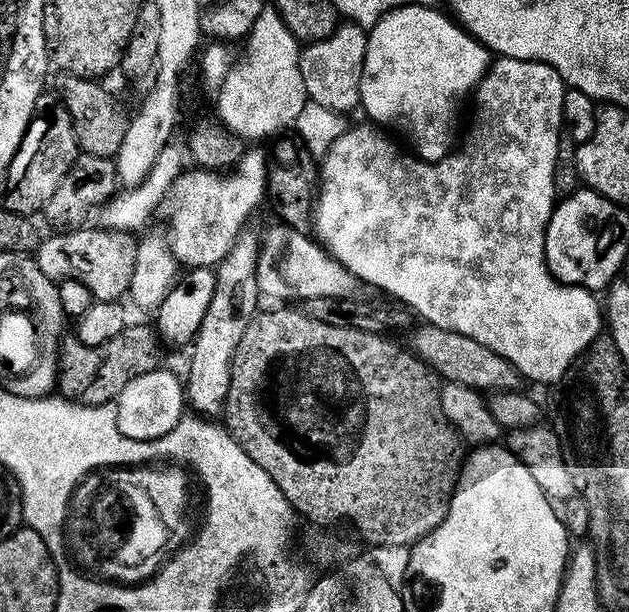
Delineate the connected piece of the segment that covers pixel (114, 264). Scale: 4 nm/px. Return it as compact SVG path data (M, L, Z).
M70 229L65 233L54 233L58 235L54 235L51 239L43 238L41 242L39 242L36 248L36 267L44 272L50 279L55 281L61 281L63 279L75 279L76 281L80 281L84 285L88 285L88 289L94 295L95 300L99 299L113 299L115 301L121 300L123 296L129 292L130 282L132 281L132 269L136 269L136 253L138 252L138 239L135 238L133 234L129 231L111 231L109 229L97 229L98 231L78 231L82 229Z

